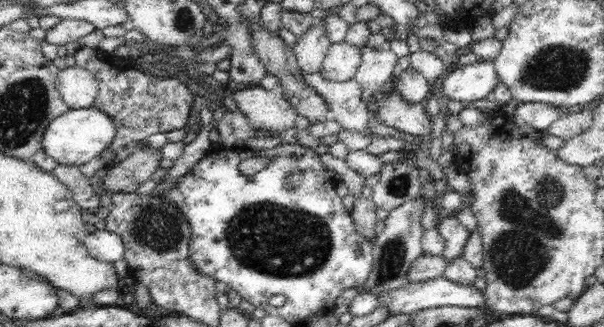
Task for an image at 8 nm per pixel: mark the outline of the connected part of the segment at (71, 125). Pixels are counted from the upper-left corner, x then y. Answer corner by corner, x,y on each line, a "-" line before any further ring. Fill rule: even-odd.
93,106
69,109
47,126
41,139
41,147
57,164
81,166
109,148
115,135
115,120
103,111

